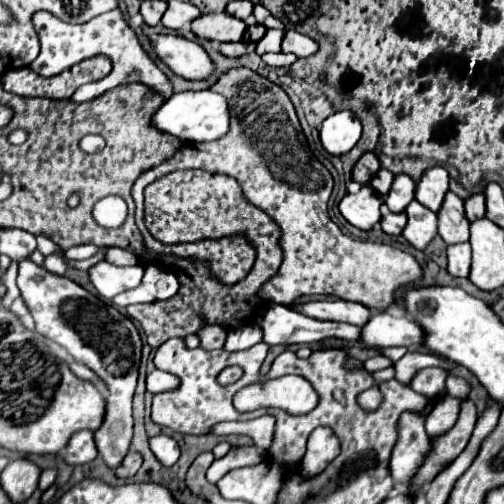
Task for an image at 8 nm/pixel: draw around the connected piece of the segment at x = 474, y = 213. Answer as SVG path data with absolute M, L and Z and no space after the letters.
M482 193L480 195L472 195L470 199L466 199L466 217L470 221L480 219L484 215L486 215L486 199L484 199Z

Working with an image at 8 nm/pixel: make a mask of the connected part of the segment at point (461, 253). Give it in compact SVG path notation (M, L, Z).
M470 243L448 247L448 273L454 277L470 275Z

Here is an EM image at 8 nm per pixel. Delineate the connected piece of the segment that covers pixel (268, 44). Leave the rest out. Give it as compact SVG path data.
M268 29L266 35L258 41L256 53L264 55L264 53L278 53L280 45L282 45L282 35L286 35L286 31L278 31L278 29Z

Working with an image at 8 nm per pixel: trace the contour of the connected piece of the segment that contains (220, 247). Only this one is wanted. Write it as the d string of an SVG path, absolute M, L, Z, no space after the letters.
M242 235L208 239L202 243L180 243L180 249L172 251L178 257L206 259L212 267L212 273L226 285L244 279L256 259L254 247L250 247Z

